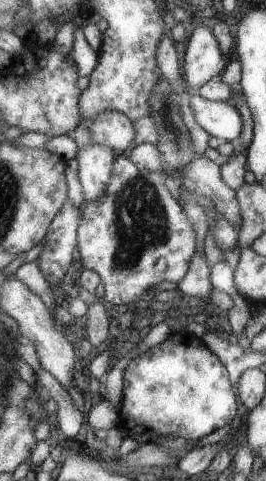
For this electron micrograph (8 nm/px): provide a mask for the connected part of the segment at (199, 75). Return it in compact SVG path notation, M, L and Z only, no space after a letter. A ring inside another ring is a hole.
M208 21L199 23L183 45L183 79L191 87L201 87L224 72L229 63L223 55Z

